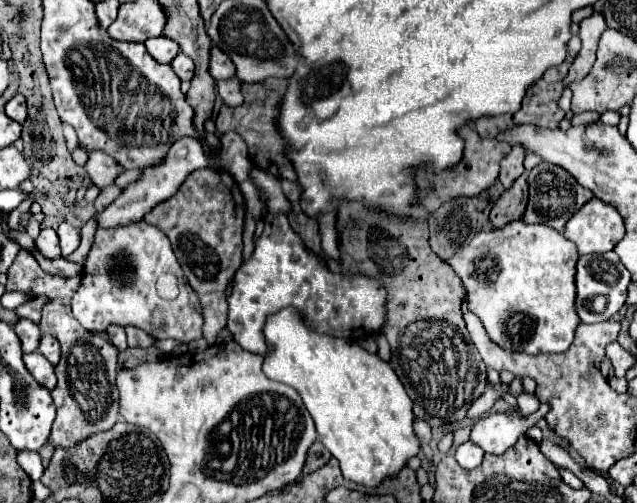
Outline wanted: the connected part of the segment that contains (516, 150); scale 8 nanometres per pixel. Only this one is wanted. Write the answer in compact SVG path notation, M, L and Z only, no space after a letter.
M514 145L510 155L502 161L502 171L500 171L500 181L506 189L510 189L510 185L514 183L514 179L518 179L524 173L524 157L526 157L526 149L522 149L522 145Z

